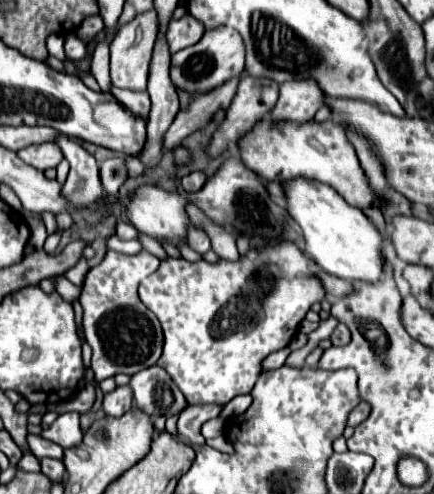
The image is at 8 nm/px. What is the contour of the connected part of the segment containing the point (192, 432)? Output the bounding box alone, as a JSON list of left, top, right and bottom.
[179,403,223,445]

